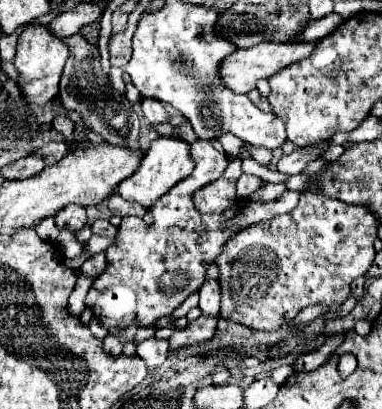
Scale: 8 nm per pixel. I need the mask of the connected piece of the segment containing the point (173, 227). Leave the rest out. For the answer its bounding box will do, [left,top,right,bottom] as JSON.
[86,139,300,327]

